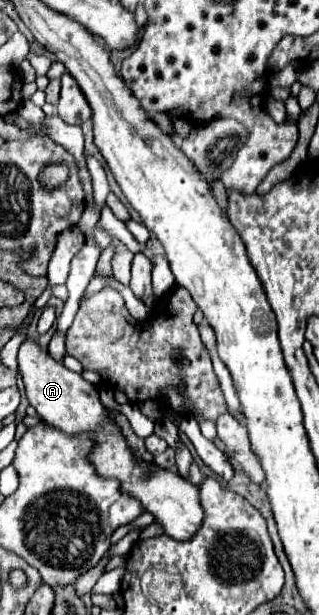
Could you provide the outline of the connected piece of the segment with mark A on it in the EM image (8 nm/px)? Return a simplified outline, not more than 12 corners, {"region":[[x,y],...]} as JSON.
{"region":[[22,343],[28,401],[66,435],[94,435],[88,461],[118,479],[164,533],[204,517],[198,487],[136,457],[86,383]]}

